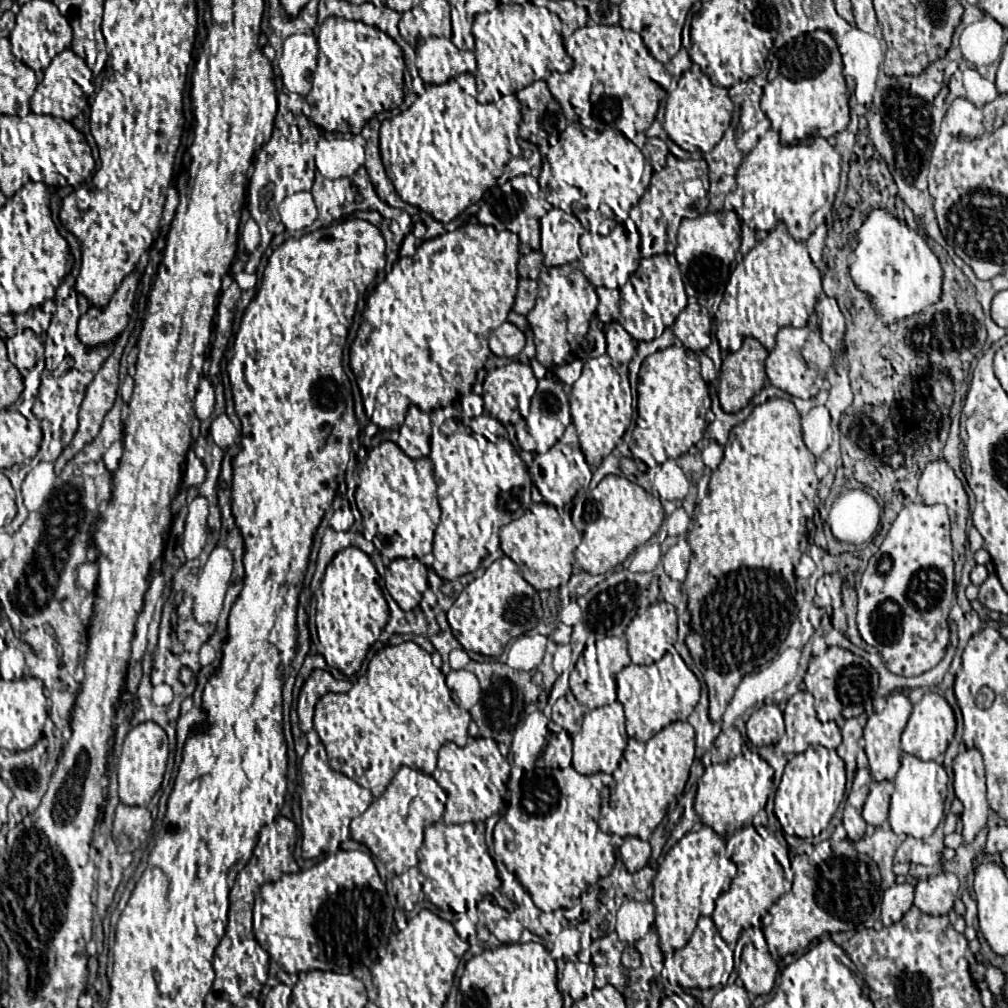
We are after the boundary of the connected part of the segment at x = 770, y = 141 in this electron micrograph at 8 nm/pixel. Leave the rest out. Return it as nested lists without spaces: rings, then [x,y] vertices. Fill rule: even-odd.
[[[767,131],[757,147],[743,157],[737,171],[737,183],[755,199],[753,221],[759,231],[773,231],[781,221],[795,241],[807,237],[825,221],[839,189],[841,155],[821,137],[809,137],[803,143],[781,145],[777,131]]]

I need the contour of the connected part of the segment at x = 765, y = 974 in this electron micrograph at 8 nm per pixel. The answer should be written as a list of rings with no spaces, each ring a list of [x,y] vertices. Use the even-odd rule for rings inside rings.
[[[749,927],[741,935],[743,951],[737,967],[738,977],[741,977],[747,993],[751,995],[767,995],[777,975],[777,963],[769,955],[765,937],[760,928]]]

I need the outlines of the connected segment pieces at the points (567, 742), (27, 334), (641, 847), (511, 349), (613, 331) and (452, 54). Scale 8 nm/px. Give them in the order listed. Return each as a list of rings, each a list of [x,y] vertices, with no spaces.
[[[565,730],[558,734],[552,734],[544,751],[542,758],[546,766],[556,768],[567,768],[572,763],[572,738]]]
[[[26,329],[5,342],[8,358],[19,370],[32,369],[39,359],[44,358],[43,342],[31,329]]]
[[[625,837],[623,845],[619,847],[619,853],[621,853],[621,859],[623,859],[627,871],[635,873],[649,863],[651,847],[647,841],[643,841],[639,837]]]
[[[503,323],[489,337],[489,349],[497,357],[515,357],[525,347],[525,335],[513,323]]]
[[[615,321],[605,325],[605,337],[607,337],[607,355],[611,357],[615,371],[625,379],[627,377],[627,365],[635,357],[635,341]]]
[[[429,37],[417,47],[417,69],[427,84],[443,84],[477,68],[473,51],[460,51],[449,39]]]

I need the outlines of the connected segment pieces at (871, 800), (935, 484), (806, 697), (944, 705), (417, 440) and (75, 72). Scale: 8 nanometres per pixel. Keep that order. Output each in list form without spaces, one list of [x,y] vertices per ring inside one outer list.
[[[885,781],[885,783],[871,783],[871,793],[863,805],[863,819],[873,825],[879,827],[887,821],[889,817],[889,797],[893,793],[893,783]]]
[[[933,461],[927,463],[921,479],[919,479],[919,495],[923,499],[925,505],[937,505],[943,503],[949,509],[949,517],[951,517],[951,539],[953,544],[953,559],[955,559],[955,567],[957,567],[957,577],[959,571],[965,563],[965,547],[967,547],[967,535],[965,535],[965,525],[967,525],[967,515],[969,515],[969,503],[967,503],[967,493],[963,489],[963,483],[955,477],[953,469],[945,463],[945,461]]]
[[[806,691],[788,700],[783,716],[788,742],[777,743],[776,750],[794,755],[813,744],[836,749],[842,742],[841,730],[834,721],[821,723],[817,719],[814,698]]]
[[[927,691],[923,699],[913,705],[913,713],[901,735],[901,749],[923,761],[931,761],[937,759],[941,753],[945,753],[947,745],[953,741],[953,735],[955,735],[955,715],[951,705],[939,693]]]
[[[411,405],[408,409],[405,421],[399,429],[399,438],[395,445],[397,445],[399,449],[403,449],[403,453],[405,453],[407,457],[411,457],[411,459],[423,459],[423,457],[427,457],[427,459],[431,461],[429,458],[431,430],[432,426],[429,414]]]
[[[71,48],[65,49],[45,69],[43,80],[31,98],[31,111],[35,114],[53,115],[53,117],[71,121],[88,106],[88,97],[95,91],[92,79],[92,71],[85,60],[75,55]]]

